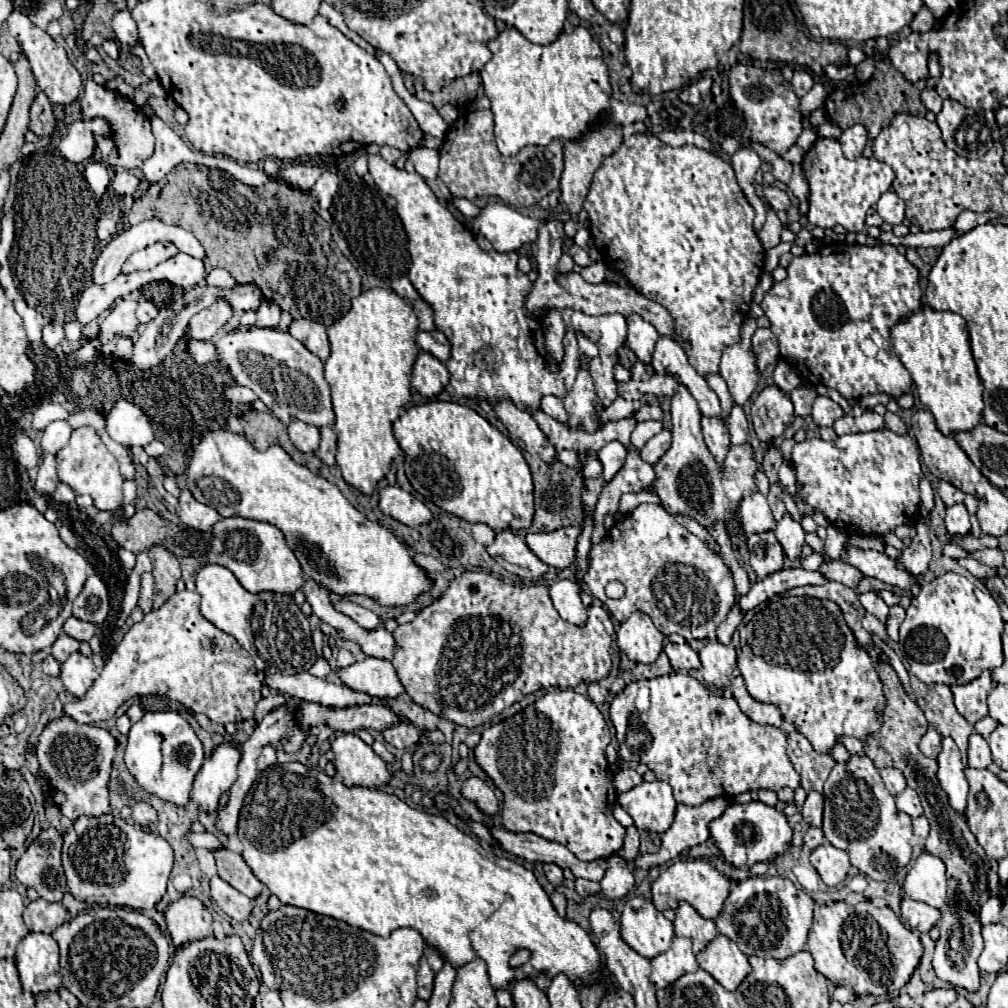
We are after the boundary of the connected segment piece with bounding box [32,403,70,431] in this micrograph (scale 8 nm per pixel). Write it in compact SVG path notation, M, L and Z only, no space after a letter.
M44 403L34 411L34 421L32 427L42 431L48 423L56 421L56 419L66 419L70 413L60 405L60 403Z

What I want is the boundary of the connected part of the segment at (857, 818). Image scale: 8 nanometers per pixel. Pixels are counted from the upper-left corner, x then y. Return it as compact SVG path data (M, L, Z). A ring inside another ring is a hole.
M852 755L848 763L836 763L824 783L824 837L830 845L848 853L850 863L870 879L888 881L912 857L912 819L896 809L894 795L884 787L878 769L864 755Z

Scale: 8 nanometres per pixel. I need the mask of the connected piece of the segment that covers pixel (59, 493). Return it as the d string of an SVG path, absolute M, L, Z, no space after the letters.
M60 483L60 485L56 487L56 491L54 491L54 499L56 499L56 501L62 501L62 503L72 503L72 501L76 499L76 493L74 493L68 485Z

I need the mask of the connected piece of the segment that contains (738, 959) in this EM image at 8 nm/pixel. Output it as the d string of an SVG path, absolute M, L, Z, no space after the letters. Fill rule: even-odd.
M718 935L704 951L696 955L696 959L700 967L708 971L726 991L734 991L752 971L748 957L732 939L724 935Z

